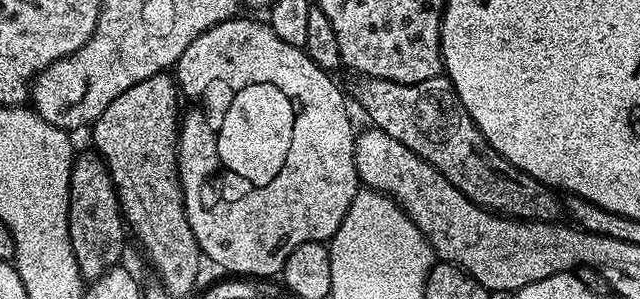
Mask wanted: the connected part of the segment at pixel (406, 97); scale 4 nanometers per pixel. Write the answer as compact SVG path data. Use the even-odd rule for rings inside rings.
M447 75L431 77L417 85L398 84L381 78L356 81L354 96L372 120L371 125L406 144L406 148L424 162L438 168L472 202L506 218L521 218L523 222L551 222L561 217L561 203L560 206L556 203L557 195L549 187L514 168L510 160L494 151L466 112Z

